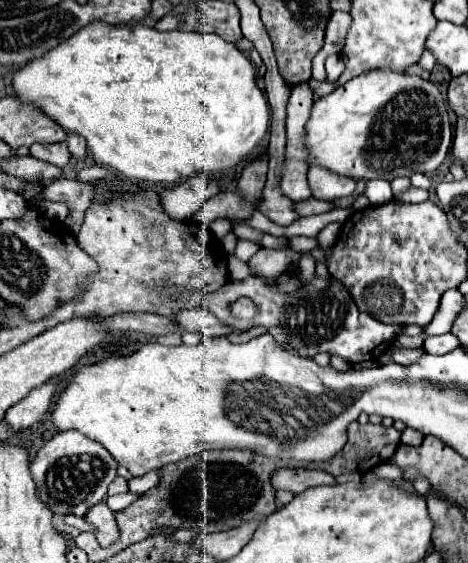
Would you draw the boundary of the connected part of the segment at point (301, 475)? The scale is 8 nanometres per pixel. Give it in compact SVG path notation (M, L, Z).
M280 469L272 477L272 485L276 489L292 491L294 495L298 495L310 487L336 485L336 477L328 475L326 471L314 471L314 469Z

